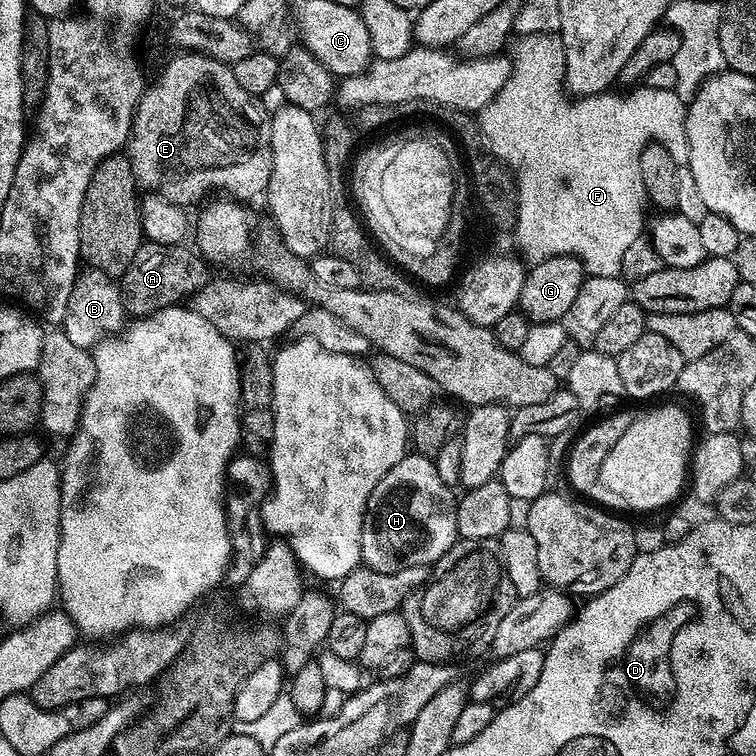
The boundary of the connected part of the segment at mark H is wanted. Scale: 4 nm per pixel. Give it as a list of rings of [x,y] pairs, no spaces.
[[[406,454],[395,464],[388,473],[381,478],[378,482],[378,486],[374,486],[374,490],[370,494],[368,499],[368,507],[364,514],[364,525],[360,531],[360,559],[369,568],[373,568],[374,571],[380,572],[396,572],[400,570],[406,570],[407,567],[414,567],[417,570],[427,569],[427,564],[432,564],[435,560],[440,560],[448,551],[452,548],[452,543],[457,543],[458,533],[456,530],[456,505],[457,501],[452,500],[453,489],[442,482],[442,478],[438,478],[436,473],[435,463],[429,457],[419,454]]]

